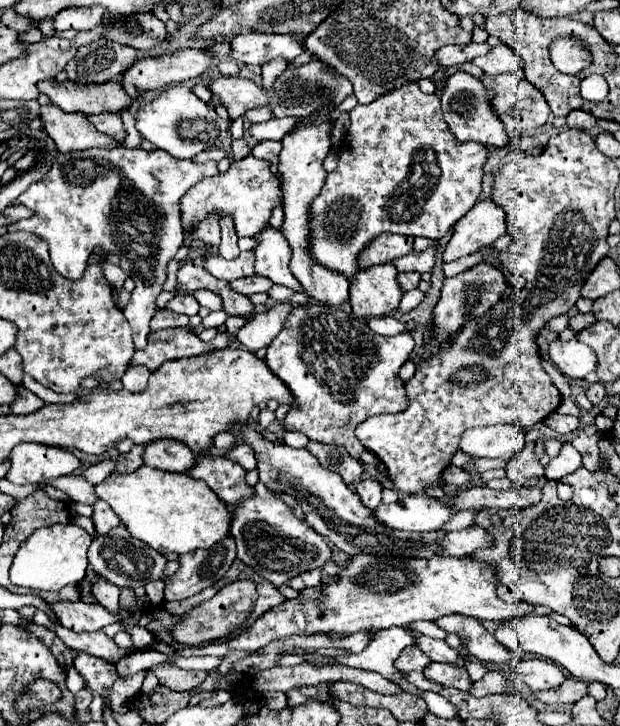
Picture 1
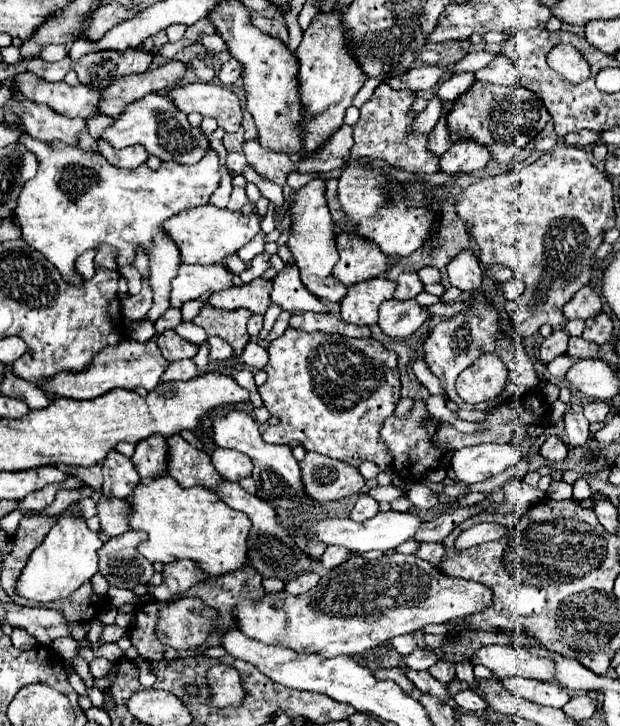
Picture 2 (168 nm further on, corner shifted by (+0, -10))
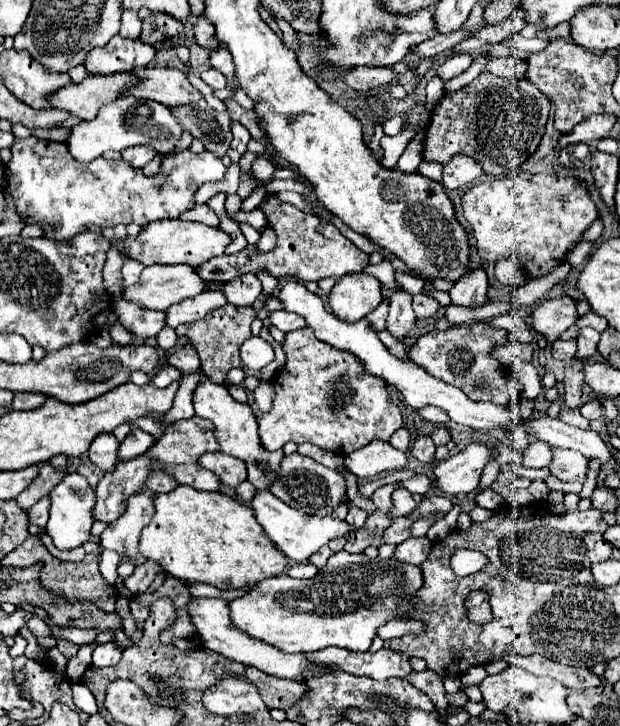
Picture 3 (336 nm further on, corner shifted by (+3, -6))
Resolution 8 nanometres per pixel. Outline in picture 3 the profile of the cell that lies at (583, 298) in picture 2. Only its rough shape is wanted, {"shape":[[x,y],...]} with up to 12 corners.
{"shape":[[569,296],[543,300],[531,312],[531,330],[555,342],[577,322]]}

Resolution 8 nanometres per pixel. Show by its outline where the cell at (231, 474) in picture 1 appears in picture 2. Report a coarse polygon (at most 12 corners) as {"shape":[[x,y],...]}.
{"shape":[[172,436],[168,476],[214,490],[224,482],[210,456]]}

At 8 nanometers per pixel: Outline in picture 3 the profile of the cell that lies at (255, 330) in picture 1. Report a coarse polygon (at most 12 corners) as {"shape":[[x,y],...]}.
{"shape":[[251,336],[241,346],[245,368],[261,370],[273,346]]}

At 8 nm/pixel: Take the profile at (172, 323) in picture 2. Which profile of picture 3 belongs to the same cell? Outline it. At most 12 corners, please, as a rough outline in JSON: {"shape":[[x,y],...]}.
{"shape":[[113,302],[119,324],[145,344],[165,326],[165,312]]}

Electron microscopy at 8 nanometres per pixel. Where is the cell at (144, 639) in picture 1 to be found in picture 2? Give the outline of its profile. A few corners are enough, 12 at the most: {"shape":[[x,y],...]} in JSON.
{"shape":[[110,624],[102,630],[102,642],[118,642],[128,628]]}

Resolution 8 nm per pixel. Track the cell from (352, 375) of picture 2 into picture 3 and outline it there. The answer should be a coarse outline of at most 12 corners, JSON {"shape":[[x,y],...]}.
{"shape":[[289,332],[261,446],[349,454],[403,426],[385,382]]}

